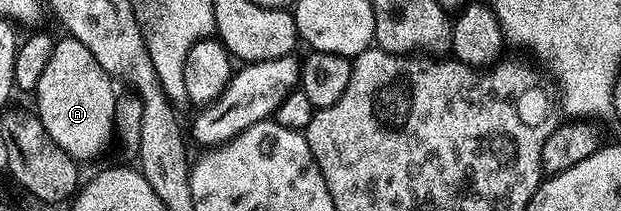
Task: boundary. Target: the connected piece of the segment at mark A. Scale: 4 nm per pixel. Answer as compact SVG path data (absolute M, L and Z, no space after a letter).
M71 37L63 38L56 39L50 65L46 65L36 86L35 110L46 133L54 137L56 144L66 149L66 153L70 153L73 159L83 161L102 154L108 142L113 142L118 87L81 41Z

